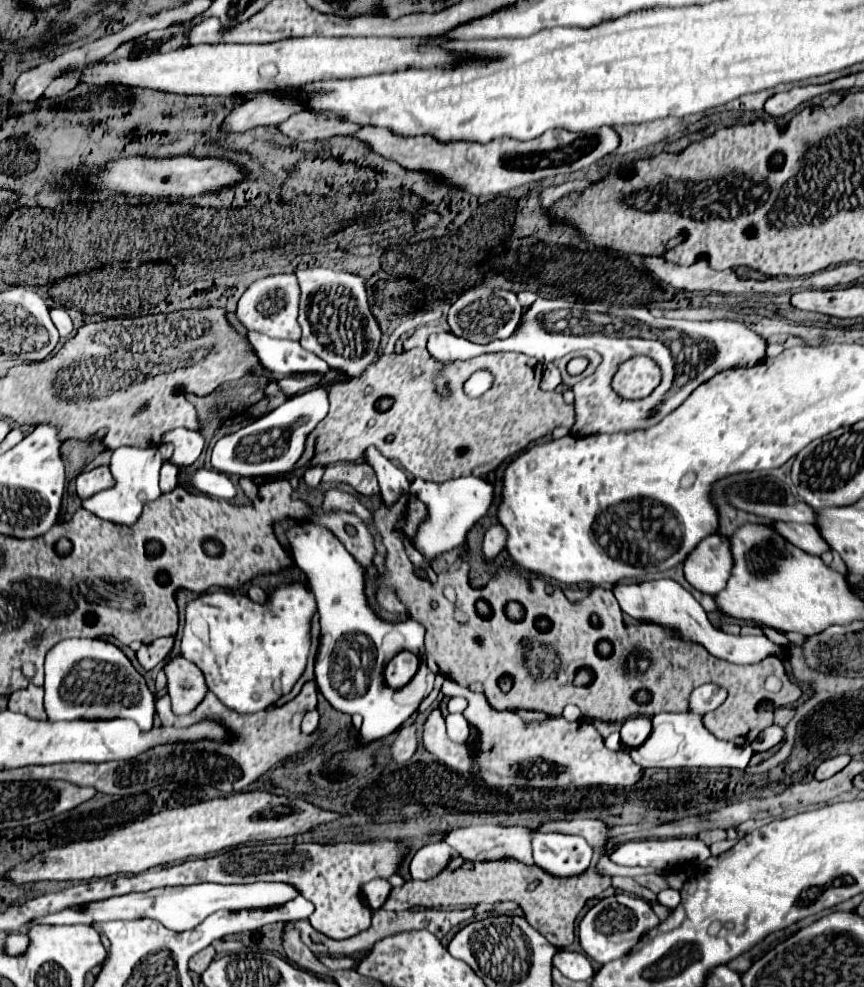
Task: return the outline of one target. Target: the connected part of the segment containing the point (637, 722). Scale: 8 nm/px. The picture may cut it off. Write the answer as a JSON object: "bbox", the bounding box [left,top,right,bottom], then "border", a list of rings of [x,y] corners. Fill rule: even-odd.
{"bbox":[620,715,650,747],"border":[[[638,715],[638,717],[632,717],[632,719],[626,719],[622,729],[620,729],[620,737],[622,737],[622,743],[626,747],[636,747],[636,745],[642,745],[644,739],[648,739],[650,735],[650,717],[646,715]]]}

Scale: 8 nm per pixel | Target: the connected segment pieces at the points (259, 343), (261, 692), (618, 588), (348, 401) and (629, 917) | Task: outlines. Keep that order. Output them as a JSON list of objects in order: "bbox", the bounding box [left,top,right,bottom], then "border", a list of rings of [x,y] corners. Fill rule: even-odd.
[{"bbox":[248,333,330,377],"border":[[[250,333],[248,339],[256,339],[256,341],[250,341],[256,351],[256,357],[270,373],[274,373],[278,377],[294,375],[294,373],[326,375],[330,369],[322,359],[318,359],[318,355],[302,349],[302,345],[298,341],[270,339],[270,337],[258,335],[258,333],[254,333],[254,335]]]},{"bbox":[182,583,316,713],"border":[[[284,583],[266,605],[254,603],[238,591],[206,593],[188,603],[182,635],[182,657],[198,665],[206,677],[208,689],[230,709],[238,713],[256,713],[270,707],[280,695],[286,695],[306,667],[310,649],[310,619],[316,613],[316,599],[308,583]]]},{"bbox":[612,579,784,665],"border":[[[660,579],[660,581],[636,583],[636,585],[618,583],[618,585],[614,585],[612,591],[614,591],[614,597],[618,599],[622,611],[628,613],[630,617],[676,629],[684,639],[704,645],[718,659],[726,659],[732,663],[742,663],[742,665],[758,663],[768,655],[776,655],[776,657],[784,659],[784,649],[778,647],[776,643],[772,643],[764,635],[728,635],[728,633],[712,627],[706,617],[706,611],[700,607],[700,603],[676,581]]]},{"bbox":[296,349,574,481],"border":[[[410,349],[400,355],[382,355],[358,379],[330,381],[330,413],[308,435],[304,455],[296,467],[306,467],[310,463],[330,465],[336,461],[358,461],[362,459],[364,449],[374,445],[384,457],[400,461],[406,471],[426,481],[448,481],[462,475],[482,477],[496,471],[504,459],[526,449],[532,441],[550,435],[556,427],[570,429],[574,425],[574,405],[566,405],[560,391],[542,391],[538,387],[540,373],[536,367],[528,365],[528,357],[522,353],[490,353],[466,361],[452,361],[448,365],[432,365],[432,361],[434,357],[428,349]],[[480,367],[492,371],[494,385],[482,397],[470,399],[464,395],[462,385]],[[434,375],[442,375],[448,381],[450,393],[446,397],[440,397],[434,391]],[[366,387],[372,387],[372,391],[364,393]]]},{"bbox":[578,893,660,965],"border":[[[616,893],[612,897],[600,899],[584,915],[584,919],[578,925],[578,939],[580,939],[584,953],[592,957],[594,961],[598,961],[600,965],[604,965],[608,961],[624,957],[640,941],[640,937],[658,923],[660,919],[656,917],[648,901],[634,897],[634,895],[626,895],[626,893]]]}]

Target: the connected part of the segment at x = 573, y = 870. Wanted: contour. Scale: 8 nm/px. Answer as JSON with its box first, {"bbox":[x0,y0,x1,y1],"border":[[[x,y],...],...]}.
{"bbox":[530,829,592,877],"border":[[[532,829],[530,837],[532,845],[538,845],[540,851],[540,853],[536,851],[536,857],[540,855],[540,859],[536,859],[536,865],[540,865],[546,873],[556,877],[570,877],[580,875],[588,869],[592,849],[590,845],[586,845],[584,837],[566,833],[542,833],[538,829]]]}

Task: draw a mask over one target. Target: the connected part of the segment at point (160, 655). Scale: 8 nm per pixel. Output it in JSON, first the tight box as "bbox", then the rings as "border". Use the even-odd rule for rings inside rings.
{"bbox":[136,637,174,669],"border":[[[160,637],[148,645],[142,645],[136,655],[144,669],[154,669],[158,663],[162,663],[168,657],[172,647],[174,647],[174,637]]]}

